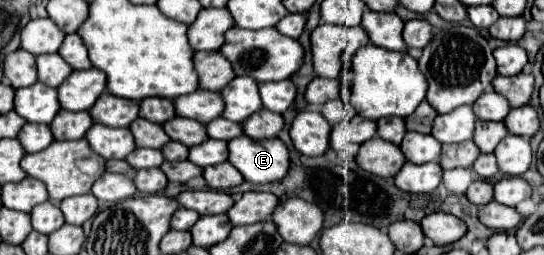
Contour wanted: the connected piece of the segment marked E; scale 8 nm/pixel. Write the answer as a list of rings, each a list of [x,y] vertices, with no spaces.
[[[237,136],[227,142],[227,152],[227,160],[253,184],[277,182],[289,170],[289,150],[279,138],[251,140]]]

